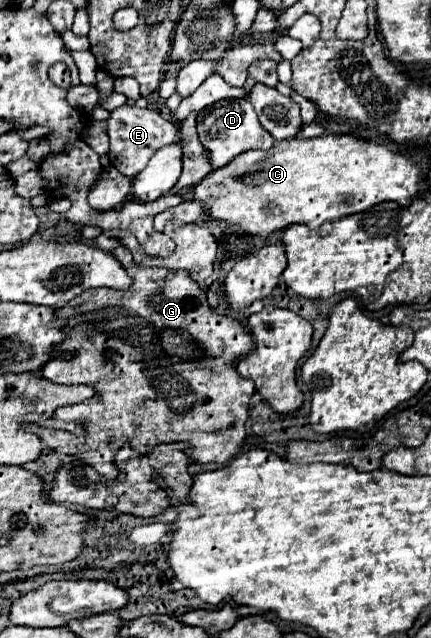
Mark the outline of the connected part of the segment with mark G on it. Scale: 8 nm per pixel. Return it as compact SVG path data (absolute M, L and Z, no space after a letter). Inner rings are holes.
M135 266L133 278L143 280L143 288L133 286L125 292L117 292L119 300L115 304L105 304L99 310L95 310L91 304L77 308L65 306L59 310L59 318L71 318L71 328L67 328L63 350L71 350L75 356L71 360L55 358L41 368L41 376L51 382L87 384L97 388L97 394L101 394L101 398L89 398L81 404L59 408L55 412L55 418L59 420L81 420L85 424L85 436L41 428L35 424L25 426L25 430L39 434L45 446L55 452L81 458L109 480L115 480L119 474L115 454L123 444L129 444L139 454L151 454L151 450L159 444L187 442L189 450L195 454L189 456L189 460L201 464L227 462L239 452L245 440L245 422L249 418L251 396L255 394L255 384L241 378L235 368L235 362L241 356L247 356L253 348L249 332L235 318L217 314L213 308L209 308L205 290L201 290L185 270ZM89 432L99 432L97 450L87 450L87 444L91 446L91 442L87 442Z

